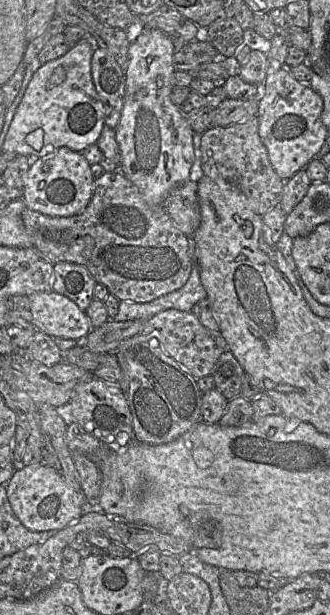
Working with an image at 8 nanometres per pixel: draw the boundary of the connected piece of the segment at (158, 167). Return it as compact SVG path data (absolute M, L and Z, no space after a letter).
M144 28L139 35L130 43L128 50L127 68L125 71L126 92L121 111L121 117L115 128L115 137L120 149L120 170L124 176L129 179L140 191L144 199L151 205L162 206L162 203L169 192L178 184L189 179L190 170L193 165L195 154L193 147L194 130L188 123L187 114L183 114L181 107L175 105L171 100L171 90L173 88L172 78L175 72L173 67L173 57L176 52L176 45L173 38L163 31L155 28Z

